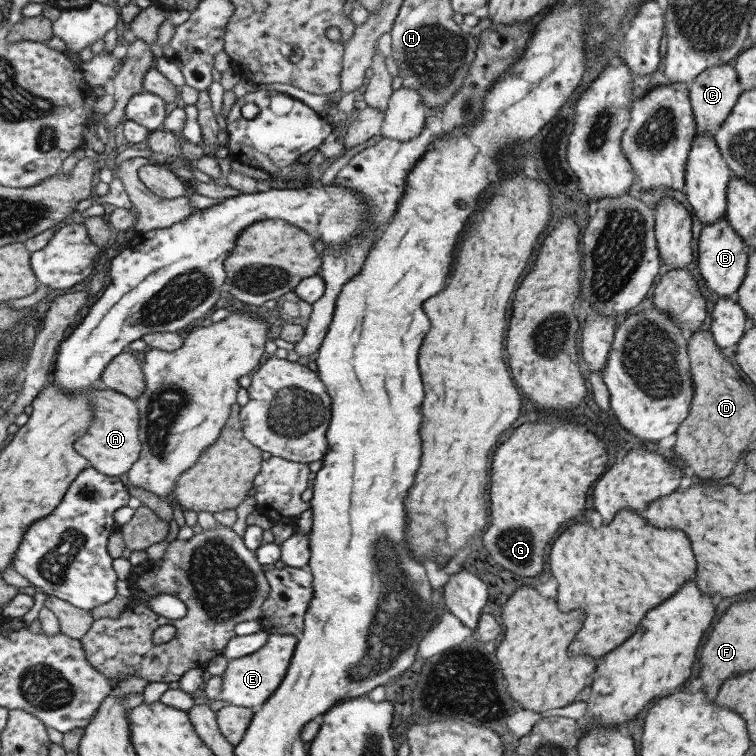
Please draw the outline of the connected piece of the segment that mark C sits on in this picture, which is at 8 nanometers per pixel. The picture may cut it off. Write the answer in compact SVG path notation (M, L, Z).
M732 62L721 66L710 66L707 70L698 74L690 84L687 84L687 89L696 136L704 134L704 132L714 132L728 117L737 97L742 93Z

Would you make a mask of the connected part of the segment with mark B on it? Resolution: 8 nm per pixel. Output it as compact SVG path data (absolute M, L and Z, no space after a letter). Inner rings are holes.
M723 216L717 219L713 225L703 226L697 238L699 247L697 248L697 270L699 270L699 276L703 280L703 286L718 297L734 296L745 276L747 259L751 252L749 247L743 245L742 240L728 224L727 219Z

